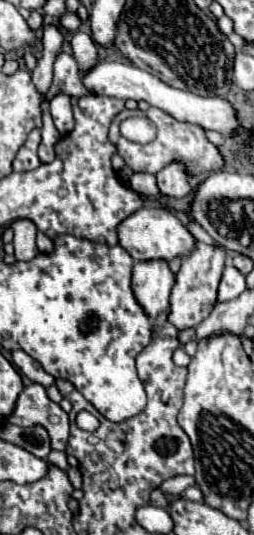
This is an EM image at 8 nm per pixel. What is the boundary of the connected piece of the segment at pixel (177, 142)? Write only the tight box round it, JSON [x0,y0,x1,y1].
[109,107,223,175]

